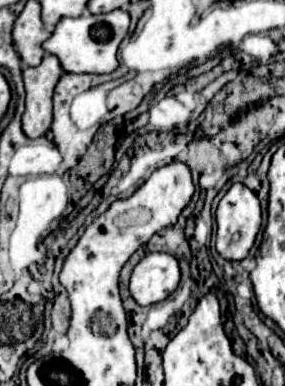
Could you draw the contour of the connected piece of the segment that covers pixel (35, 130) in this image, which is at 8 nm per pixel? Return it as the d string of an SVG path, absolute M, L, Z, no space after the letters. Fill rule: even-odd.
M45 53L41 65L25 67L25 111L23 111L23 133L31 139L41 137L49 131L53 115L51 115L51 97L57 81L63 75L63 67L59 59L51 53Z

